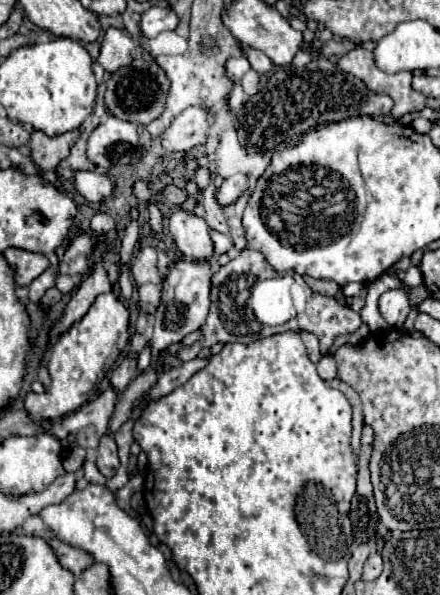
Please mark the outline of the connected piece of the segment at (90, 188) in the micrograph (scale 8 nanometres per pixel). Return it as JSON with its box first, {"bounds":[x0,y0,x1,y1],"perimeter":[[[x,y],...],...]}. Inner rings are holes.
{"bounds":[75,171,113,199],"perimeter":[[[75,171],[75,189],[85,199],[105,199],[111,195],[113,185],[107,175],[97,171]]]}

